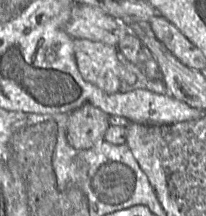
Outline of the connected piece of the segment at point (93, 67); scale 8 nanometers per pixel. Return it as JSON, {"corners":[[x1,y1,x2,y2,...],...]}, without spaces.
{"corners":[[75,38,74,53,78,69,86,81,106,93,119,93,122,67,115,46]]}

